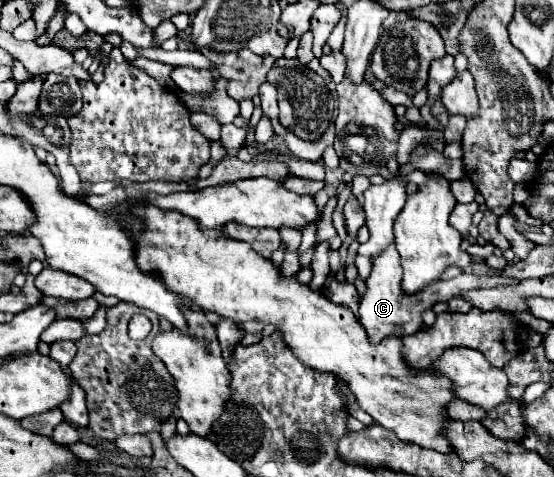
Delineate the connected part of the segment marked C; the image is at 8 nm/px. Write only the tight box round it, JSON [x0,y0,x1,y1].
[359,248,517,346]

